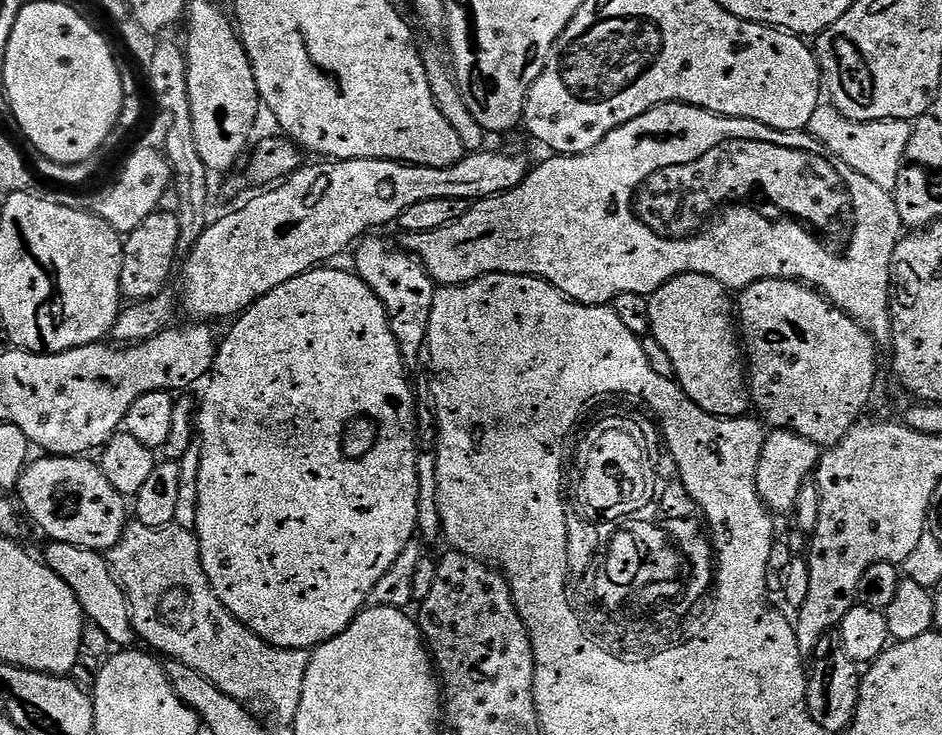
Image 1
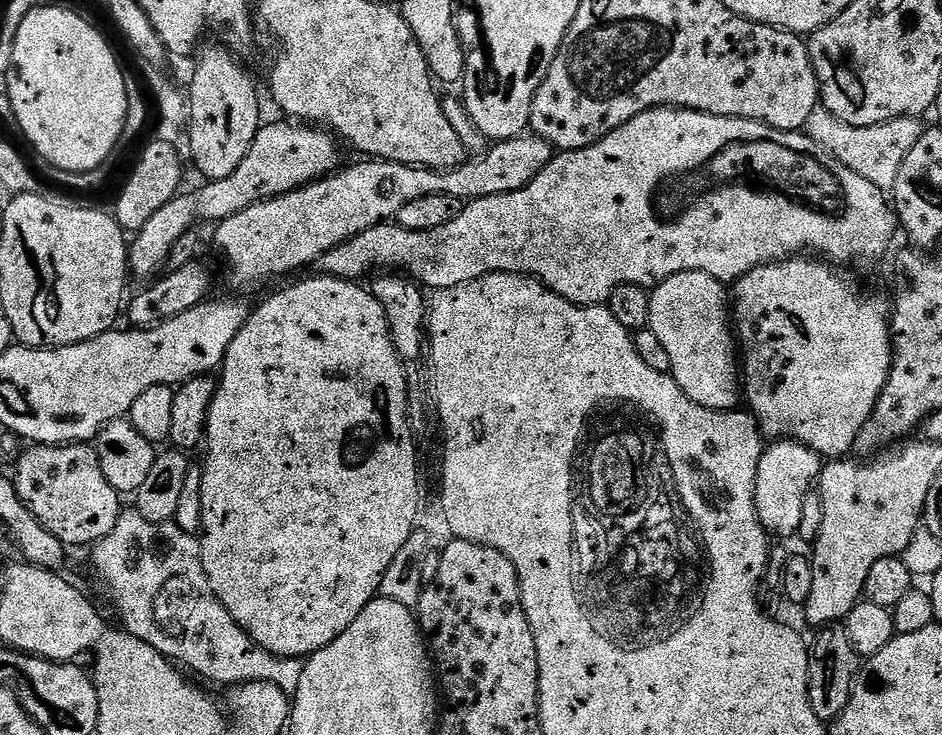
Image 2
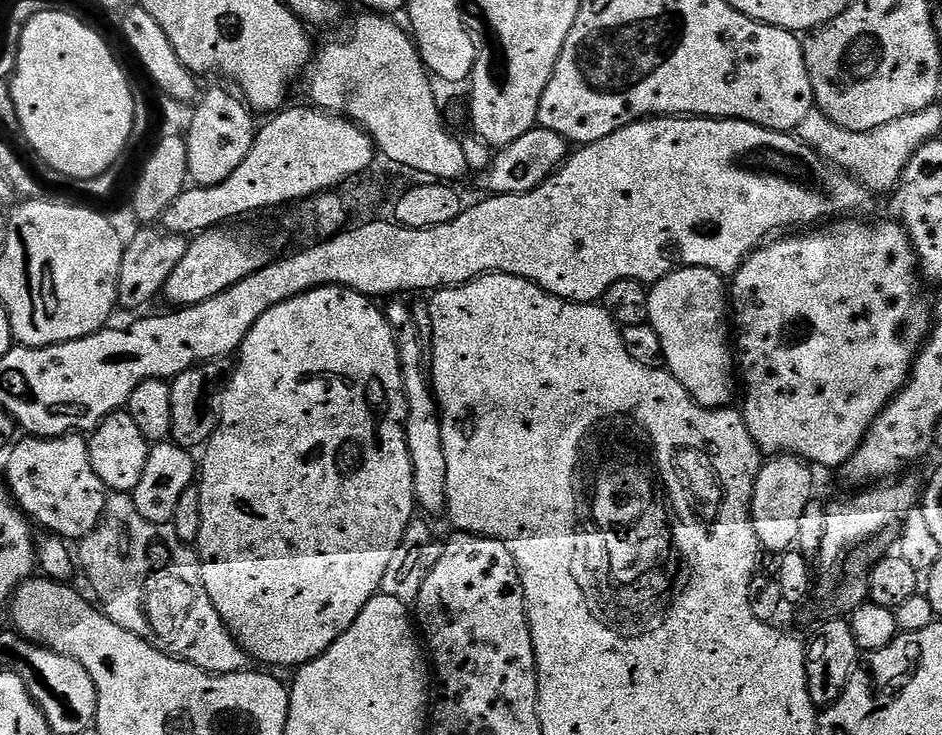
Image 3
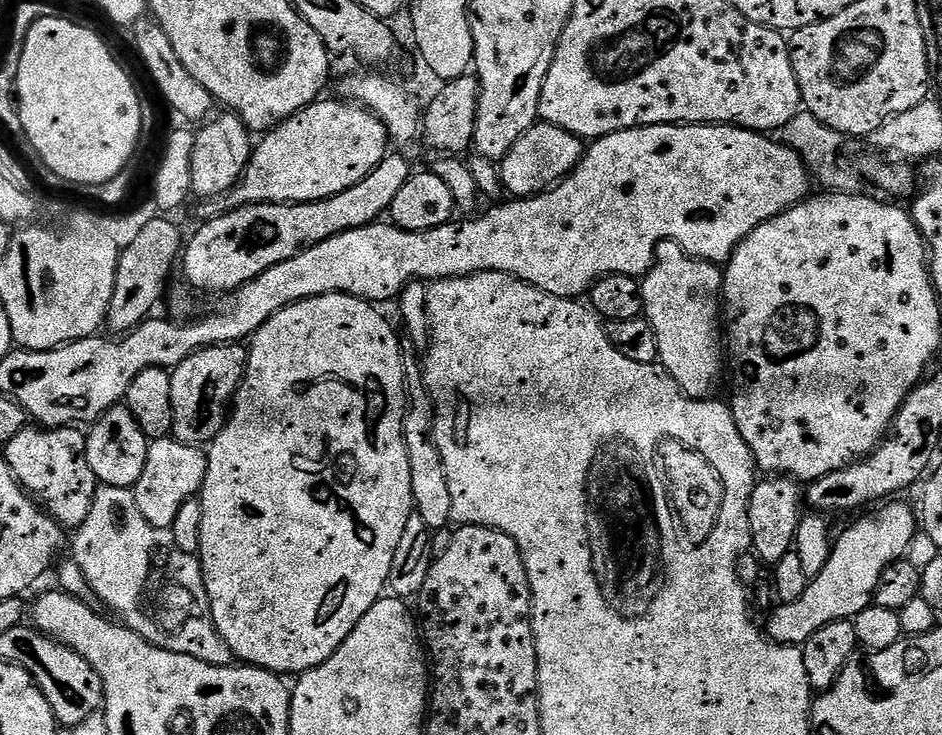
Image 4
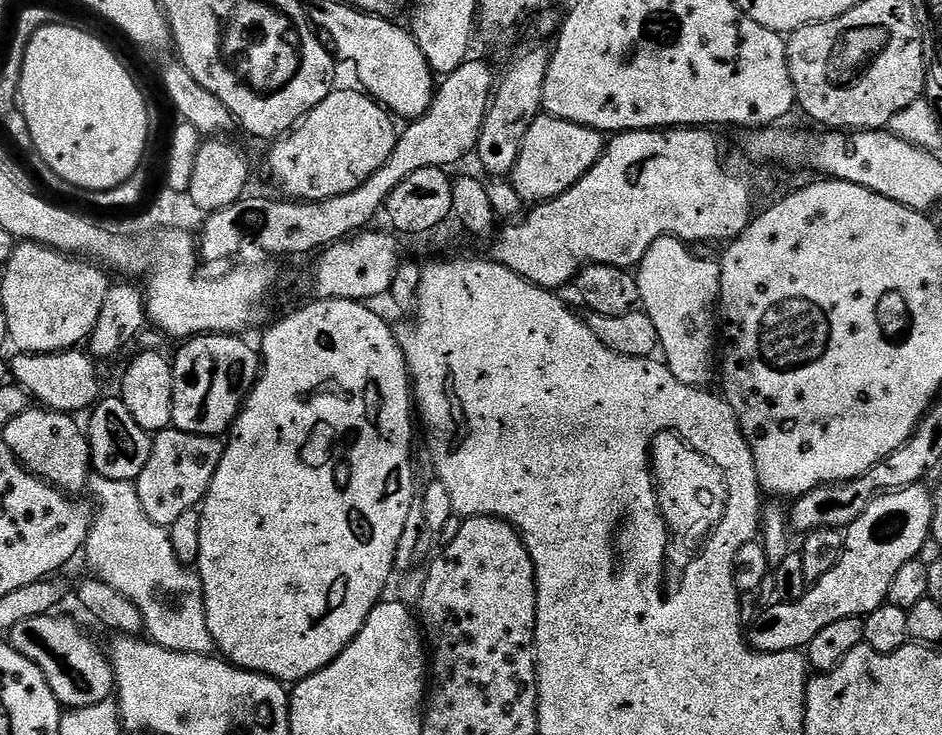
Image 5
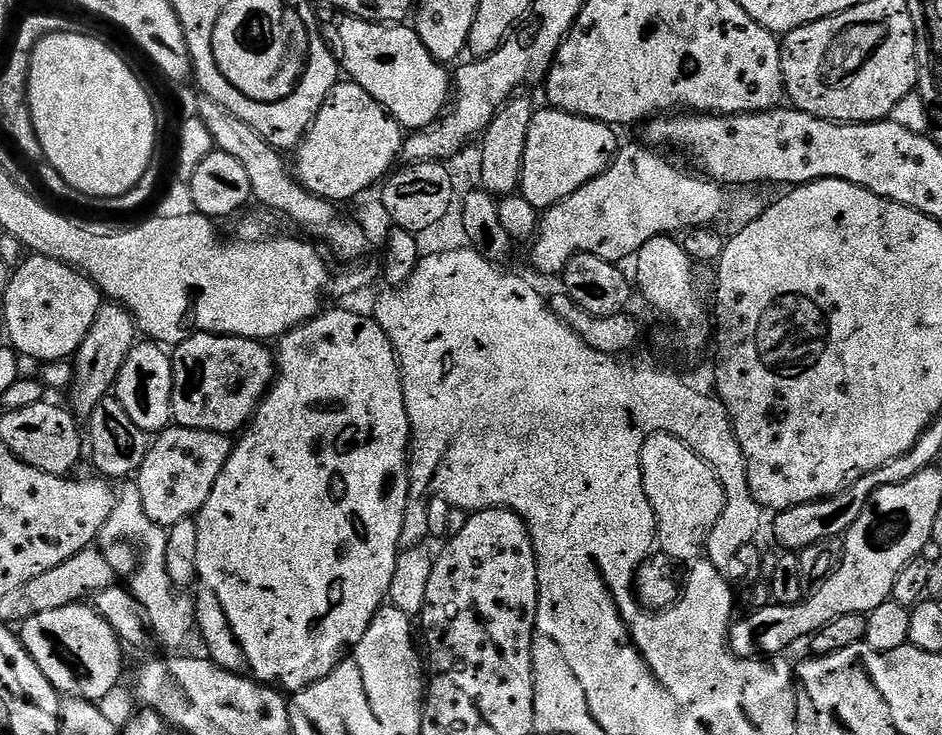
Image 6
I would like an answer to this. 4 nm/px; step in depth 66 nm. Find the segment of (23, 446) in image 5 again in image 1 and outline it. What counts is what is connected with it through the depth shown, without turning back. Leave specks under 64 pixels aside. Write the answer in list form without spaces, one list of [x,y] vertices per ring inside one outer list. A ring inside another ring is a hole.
[[[47,454],[39,458],[41,460],[33,459],[25,468],[18,485],[18,500],[27,519],[31,523],[33,520],[49,536],[49,541],[107,553],[120,541],[130,523],[129,501],[110,486],[95,459]]]

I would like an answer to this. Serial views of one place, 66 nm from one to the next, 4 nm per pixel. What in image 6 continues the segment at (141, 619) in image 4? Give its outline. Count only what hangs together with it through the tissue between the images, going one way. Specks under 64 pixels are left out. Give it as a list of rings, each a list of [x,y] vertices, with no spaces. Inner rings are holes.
[[[135,482],[121,484],[124,485],[119,485],[116,505],[106,522],[103,535],[108,536],[107,539],[112,542],[133,540],[142,549],[138,556],[139,563],[136,565],[136,571],[130,577],[134,598],[138,598],[138,602],[146,606],[148,622],[155,639],[157,636],[166,647],[172,648],[168,650],[183,649],[180,647],[197,631],[196,601],[187,591],[177,588],[166,570],[167,531],[150,518],[146,518],[146,510],[142,506],[142,494]]]

